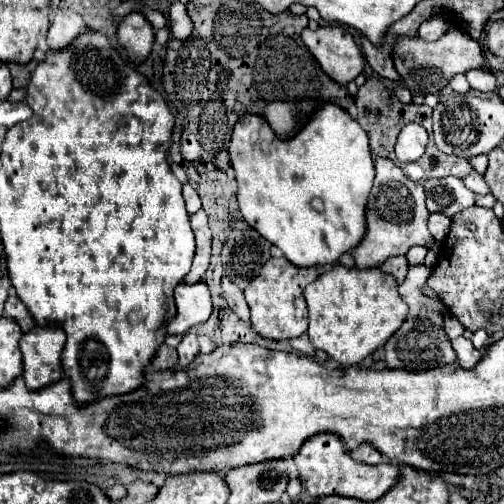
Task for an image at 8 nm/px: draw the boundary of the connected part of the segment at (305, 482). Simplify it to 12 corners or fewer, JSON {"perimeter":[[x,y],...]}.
{"perimeter":[[334,432],[294,454],[304,494],[372,502],[398,478],[394,462],[356,462]]}

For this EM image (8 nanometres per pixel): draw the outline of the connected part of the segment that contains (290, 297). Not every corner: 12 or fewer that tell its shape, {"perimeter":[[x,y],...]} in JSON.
{"perimeter":[[270,258],[244,290],[252,328],[290,340],[308,328],[302,290],[318,268]]}

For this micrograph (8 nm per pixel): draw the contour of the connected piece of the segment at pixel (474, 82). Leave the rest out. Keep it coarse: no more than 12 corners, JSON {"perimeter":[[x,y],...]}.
{"perimeter":[[468,70],[470,86],[494,92],[496,78],[488,70]]}

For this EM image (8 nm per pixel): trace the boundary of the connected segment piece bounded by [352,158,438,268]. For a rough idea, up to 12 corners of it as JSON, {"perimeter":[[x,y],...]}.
{"perimeter":[[376,158],[356,266],[380,266],[426,228],[424,186]]}

